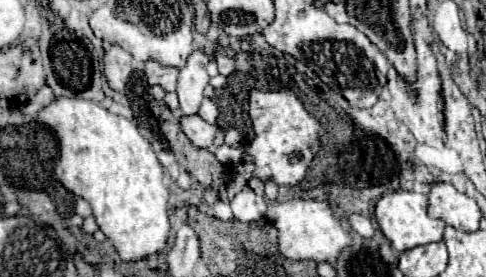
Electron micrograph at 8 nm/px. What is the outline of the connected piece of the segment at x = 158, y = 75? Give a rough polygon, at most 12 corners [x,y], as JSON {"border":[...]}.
{"border":[[156,61],[146,63],[150,85],[168,91],[176,83],[178,69],[162,67]]}

